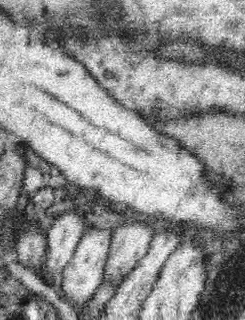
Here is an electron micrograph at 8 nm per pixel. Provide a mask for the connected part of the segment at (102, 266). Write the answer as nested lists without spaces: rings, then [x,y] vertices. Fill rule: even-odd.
[[[88,227],[77,246],[72,260],[64,267],[62,284],[71,300],[93,298],[105,281],[110,262],[114,228]]]

